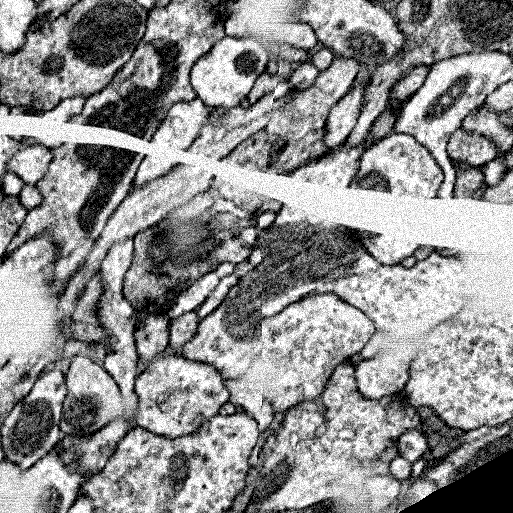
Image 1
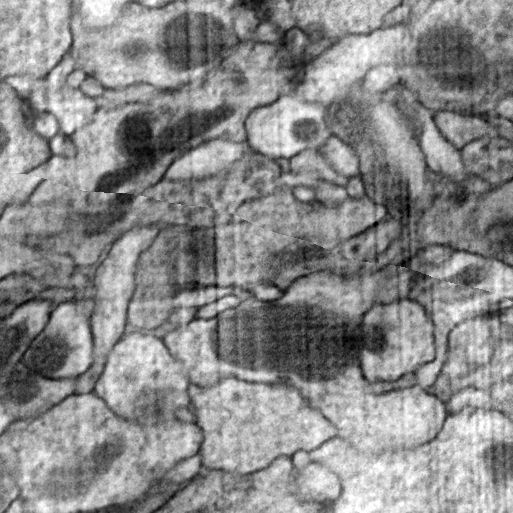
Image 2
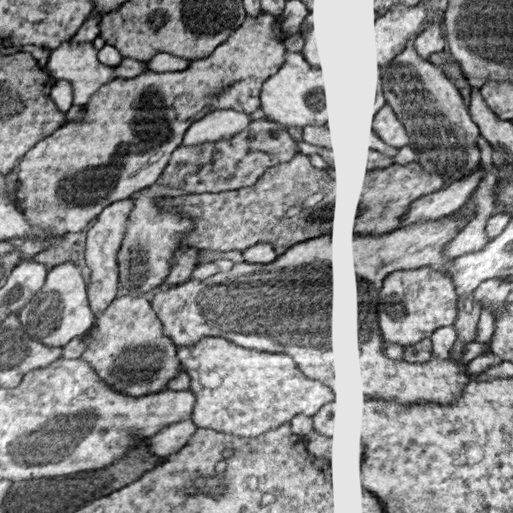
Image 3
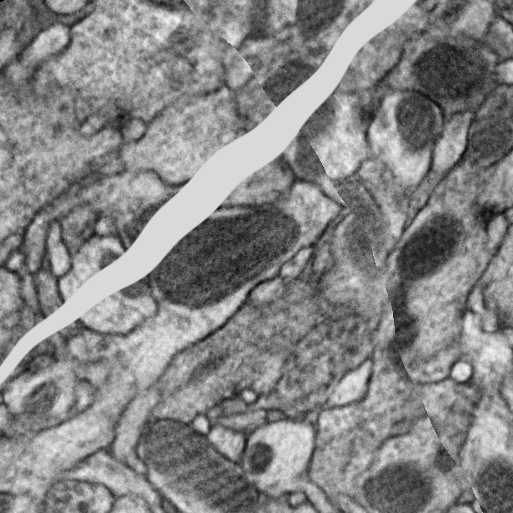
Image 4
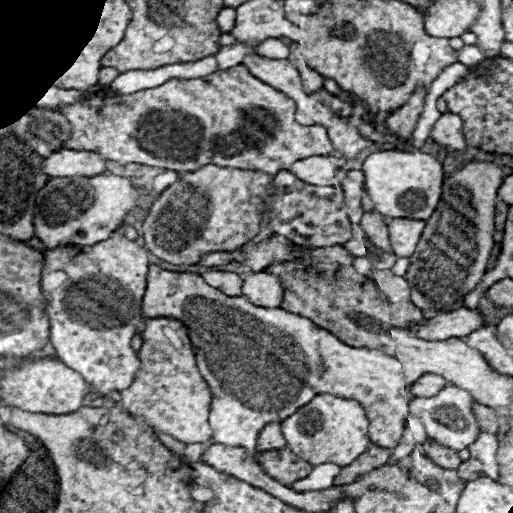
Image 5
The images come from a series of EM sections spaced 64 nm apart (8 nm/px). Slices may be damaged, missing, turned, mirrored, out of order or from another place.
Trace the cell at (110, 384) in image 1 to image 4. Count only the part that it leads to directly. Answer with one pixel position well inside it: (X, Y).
(404, 127)

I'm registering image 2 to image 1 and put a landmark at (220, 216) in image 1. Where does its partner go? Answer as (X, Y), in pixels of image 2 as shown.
(247, 246)

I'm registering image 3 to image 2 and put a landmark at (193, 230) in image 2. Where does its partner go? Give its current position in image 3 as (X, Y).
(187, 194)

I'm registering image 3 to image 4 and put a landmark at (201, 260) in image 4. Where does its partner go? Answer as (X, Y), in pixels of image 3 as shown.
(301, 308)

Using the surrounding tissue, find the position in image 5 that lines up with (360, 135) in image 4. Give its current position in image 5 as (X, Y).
(97, 249)

